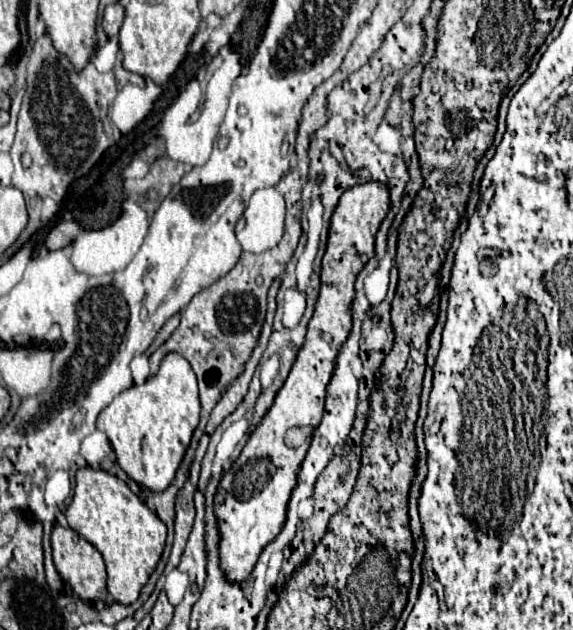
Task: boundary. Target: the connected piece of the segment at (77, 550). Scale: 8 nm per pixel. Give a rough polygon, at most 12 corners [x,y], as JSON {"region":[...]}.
{"region":[[56,524],[58,574],[82,600],[108,596],[102,554]]}

